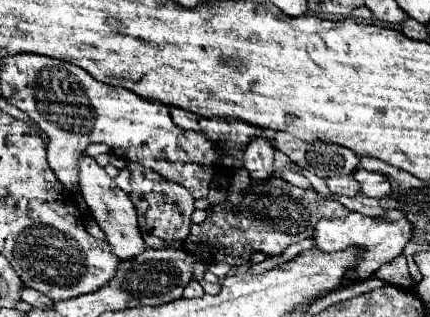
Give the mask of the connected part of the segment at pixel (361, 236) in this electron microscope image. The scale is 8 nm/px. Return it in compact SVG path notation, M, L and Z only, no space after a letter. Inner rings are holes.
M350 212L346 218L324 218L316 224L316 248L324 252L336 252L336 250L346 250L350 246L358 246L364 250L364 256L358 260L358 266L354 272L348 274L348 280L366 280L370 278L382 264L394 260L404 246L410 242L414 234L414 226L408 222L408 218L398 218L398 220L388 220L386 216L360 216L356 212Z

